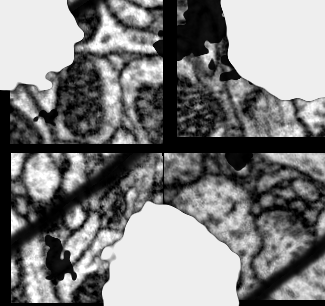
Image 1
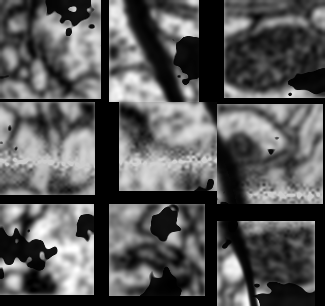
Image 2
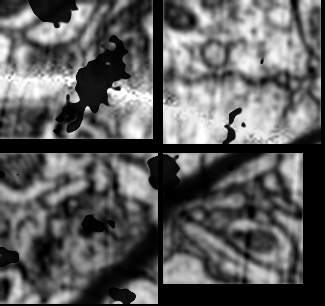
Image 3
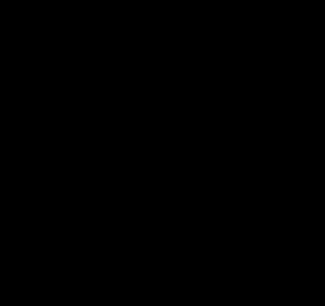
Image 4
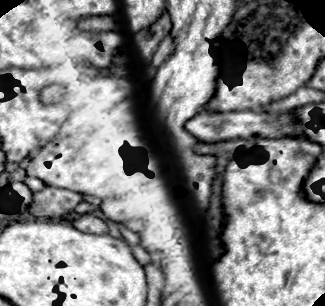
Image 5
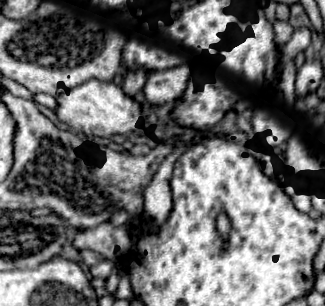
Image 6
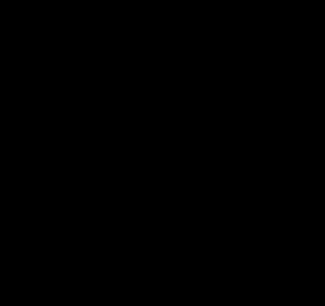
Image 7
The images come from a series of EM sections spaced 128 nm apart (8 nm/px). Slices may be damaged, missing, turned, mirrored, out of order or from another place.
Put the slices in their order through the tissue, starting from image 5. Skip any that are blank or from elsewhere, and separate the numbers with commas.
5, 3, 1, 2, 6

